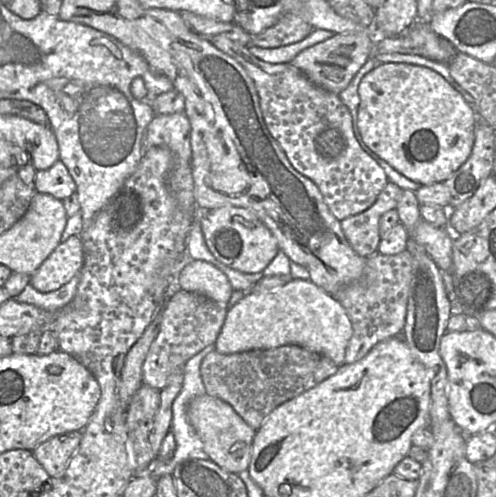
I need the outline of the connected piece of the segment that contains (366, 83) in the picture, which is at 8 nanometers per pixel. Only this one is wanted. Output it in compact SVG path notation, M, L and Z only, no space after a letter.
M379 63L376 67L368 72L361 80L359 87L360 103L357 113L357 125L364 143L380 158L389 163L393 168L402 173L407 178L420 183L421 185L428 185L447 180L454 171L456 171L470 156L474 140L475 140L475 124L478 119L473 105L465 101L463 96L455 90L451 84L436 71L413 64L407 63Z

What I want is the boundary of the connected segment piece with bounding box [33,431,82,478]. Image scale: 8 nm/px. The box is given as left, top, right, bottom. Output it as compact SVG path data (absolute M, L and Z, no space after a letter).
M82 431L54 436L38 446L33 454L50 477L61 477L82 440Z

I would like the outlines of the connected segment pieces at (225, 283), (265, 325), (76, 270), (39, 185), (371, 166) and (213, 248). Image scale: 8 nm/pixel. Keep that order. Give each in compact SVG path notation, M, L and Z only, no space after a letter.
M193 260L178 275L181 289L203 295L228 307L234 289L227 276L212 264Z
M291 279L276 290L246 292L238 303L229 307L215 341L215 350L228 355L298 345L328 357L340 367L344 364L345 350L352 333L344 308L333 296L310 280Z
M80 235L70 236L51 252L30 276L30 284L42 293L52 292L80 273L84 263Z
M60 159L48 169L37 170L34 187L37 192L50 194L60 200L77 190L75 181Z
M214 38L211 43L244 67L254 82L268 131L293 168L317 185L332 214L341 221L369 208L389 179L383 168L359 145L353 132L351 113L339 95L313 84L291 63L271 64L261 61L248 47L227 38Z
M223 206L204 211L201 229L209 251L226 266L249 274L262 274L279 251L277 241L270 230L246 208Z

